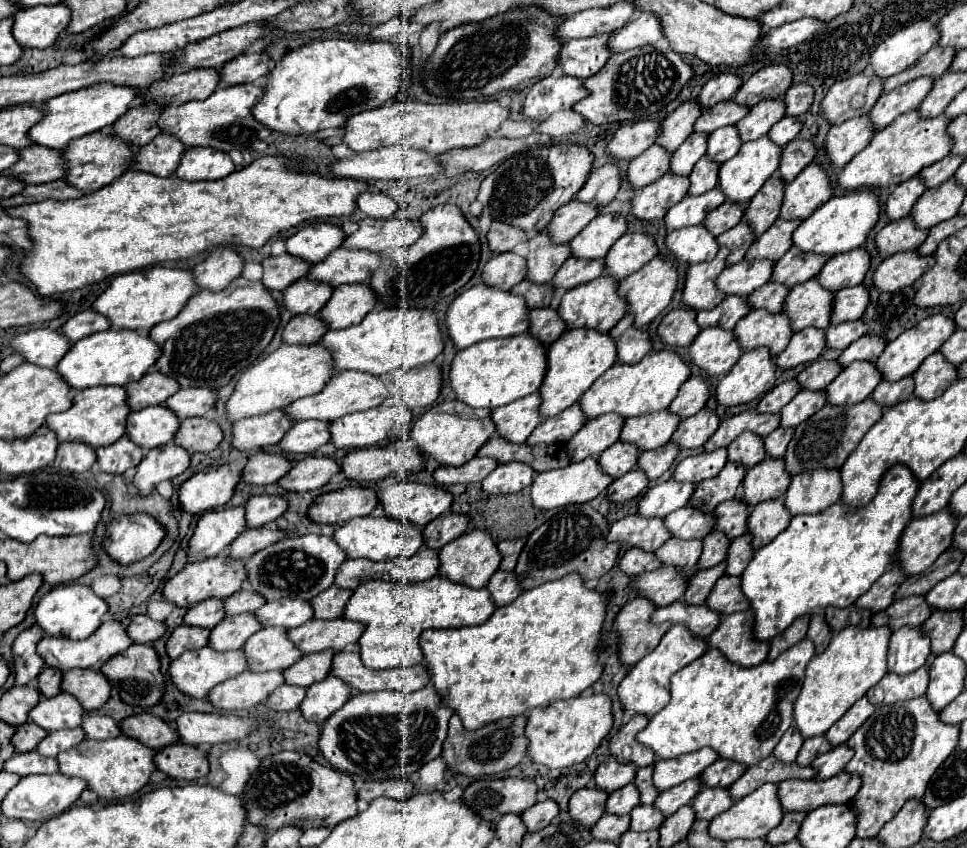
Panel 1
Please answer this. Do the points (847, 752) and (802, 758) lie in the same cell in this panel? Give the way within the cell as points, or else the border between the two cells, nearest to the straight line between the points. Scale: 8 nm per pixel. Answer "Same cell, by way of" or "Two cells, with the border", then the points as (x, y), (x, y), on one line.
Two cells, with the border (812, 766), (813, 761), (819, 755), (828, 753), (833, 748)

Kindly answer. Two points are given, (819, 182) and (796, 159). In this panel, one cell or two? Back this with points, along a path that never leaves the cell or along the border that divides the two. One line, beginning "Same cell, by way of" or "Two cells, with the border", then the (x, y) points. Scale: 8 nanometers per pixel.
Two cells, with the border (786, 184), (793, 181), (807, 165), (814, 162)

